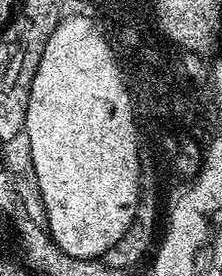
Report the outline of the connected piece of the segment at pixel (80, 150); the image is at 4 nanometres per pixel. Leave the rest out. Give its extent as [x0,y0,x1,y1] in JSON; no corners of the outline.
[22,19,142,259]

